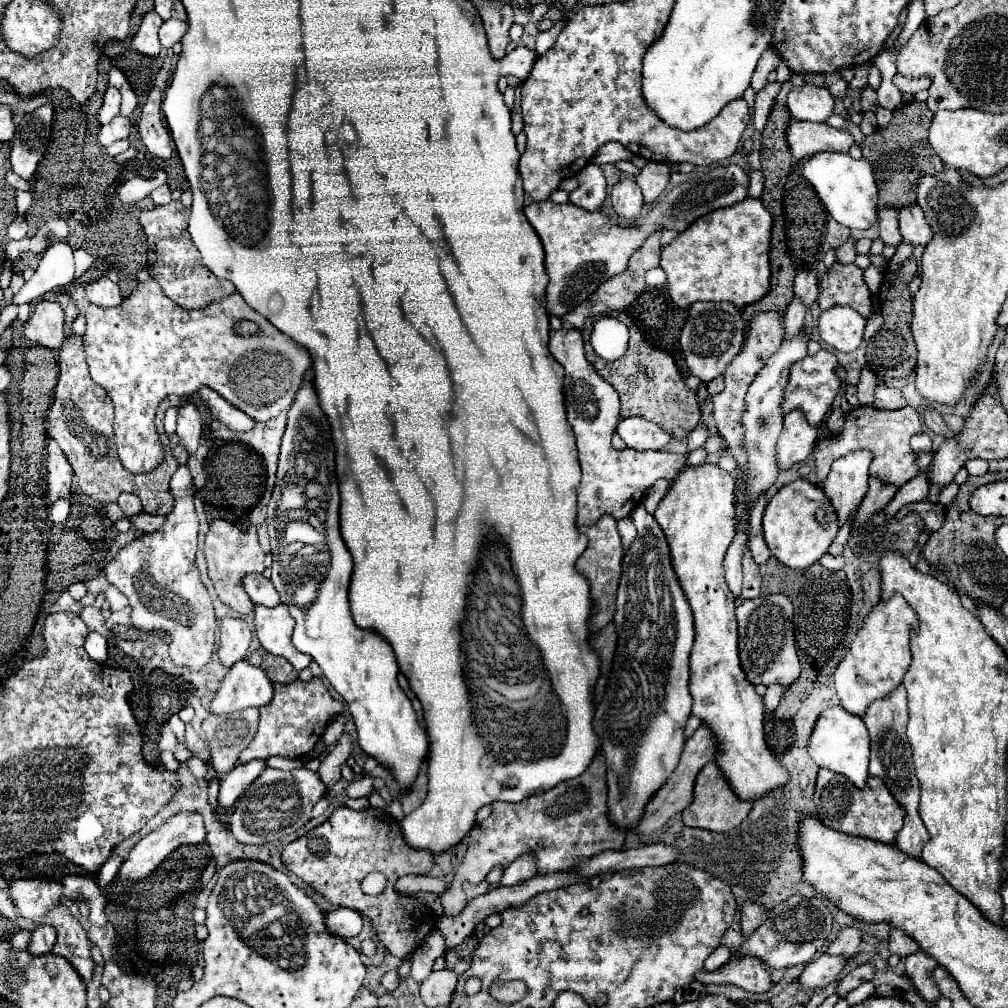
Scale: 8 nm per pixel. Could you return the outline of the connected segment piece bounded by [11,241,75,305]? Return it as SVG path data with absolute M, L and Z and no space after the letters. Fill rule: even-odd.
M63 241L53 243L41 257L33 277L23 285L21 293L17 293L11 303L17 303L17 305L31 303L43 293L63 287L73 279L75 279L75 261L73 261L71 245Z

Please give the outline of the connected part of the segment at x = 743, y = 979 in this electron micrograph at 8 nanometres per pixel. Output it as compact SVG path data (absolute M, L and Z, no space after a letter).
M739 949L733 951L731 959L717 971L707 973L703 970L697 975L697 981L701 983L731 983L735 987L741 987L745 991L753 993L765 993L771 989L771 977L765 965L755 955L737 955Z

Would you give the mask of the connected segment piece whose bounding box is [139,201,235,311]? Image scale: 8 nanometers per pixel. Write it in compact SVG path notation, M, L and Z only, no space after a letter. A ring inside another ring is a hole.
M171 201L169 205L153 207L151 211L143 211L139 215L139 223L147 235L149 243L149 275L155 277L165 291L165 295L175 301L179 307L203 309L213 301L219 301L235 291L235 287L227 279L217 279L201 261L197 247L191 243L187 233L189 209L181 205L181 201Z

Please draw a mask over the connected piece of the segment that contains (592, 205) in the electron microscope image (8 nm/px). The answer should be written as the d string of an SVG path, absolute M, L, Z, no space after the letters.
M589 163L577 175L579 187L571 193L571 203L587 211L599 211L599 203L605 201L605 177L599 171L599 165Z

